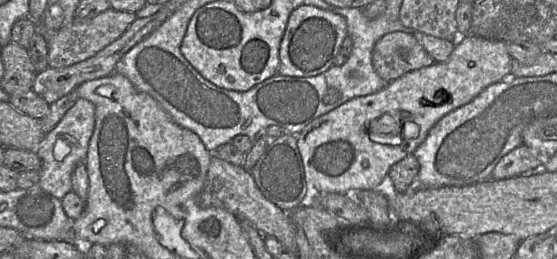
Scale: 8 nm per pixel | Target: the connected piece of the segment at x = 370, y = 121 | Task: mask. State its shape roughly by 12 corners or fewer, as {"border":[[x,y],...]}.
{"border":[[469,34],[447,60],[296,136],[309,191],[382,191],[441,118],[513,72]]}

